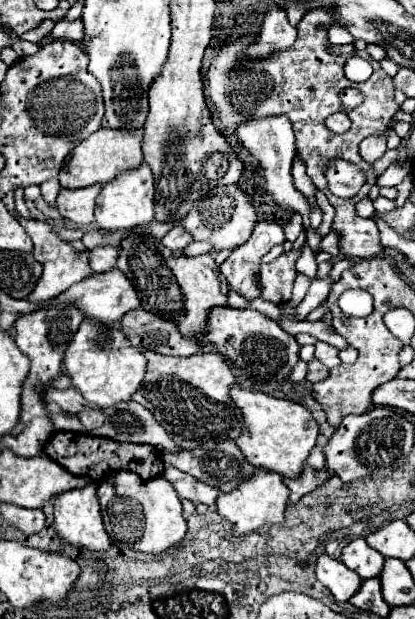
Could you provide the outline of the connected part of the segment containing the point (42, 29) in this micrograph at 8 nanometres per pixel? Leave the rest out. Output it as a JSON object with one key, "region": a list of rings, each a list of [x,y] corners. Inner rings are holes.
{"region":[[[45,20],[36,29],[31,29],[28,33],[20,35],[20,39],[31,43],[38,43],[53,29],[53,27],[54,22],[52,20]]]}

